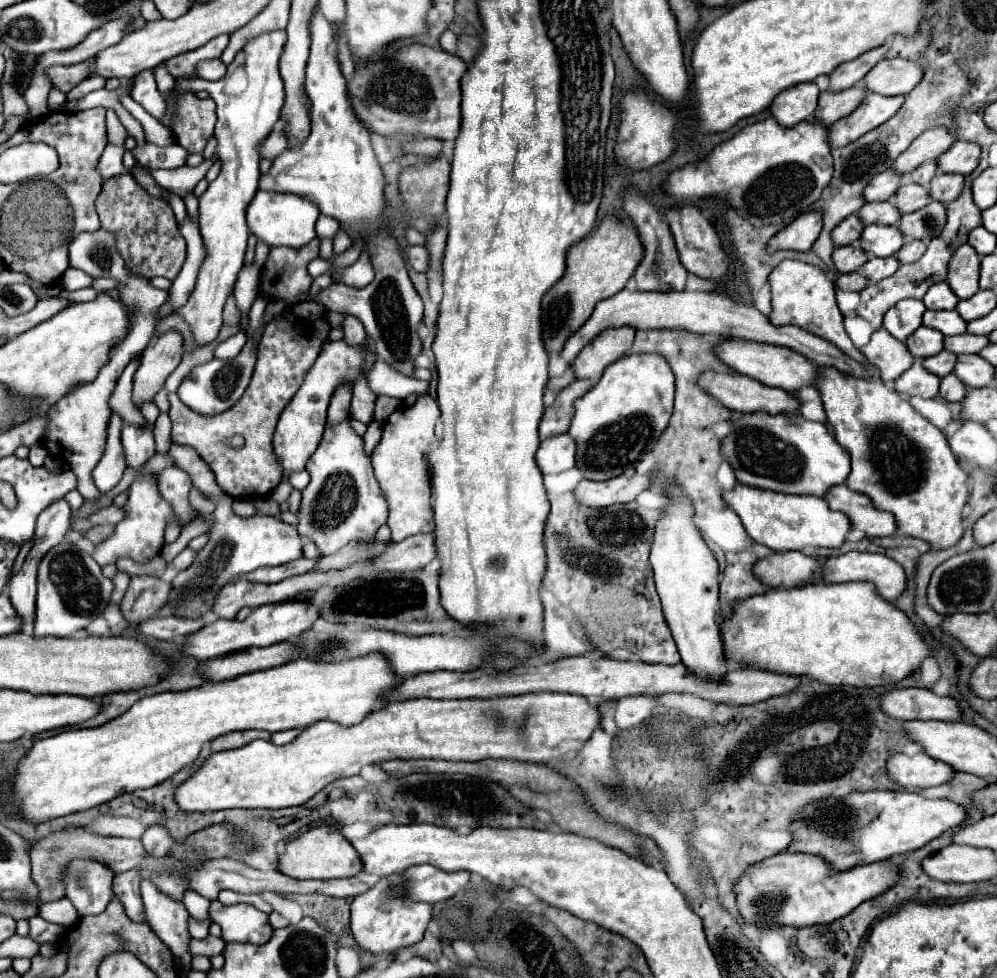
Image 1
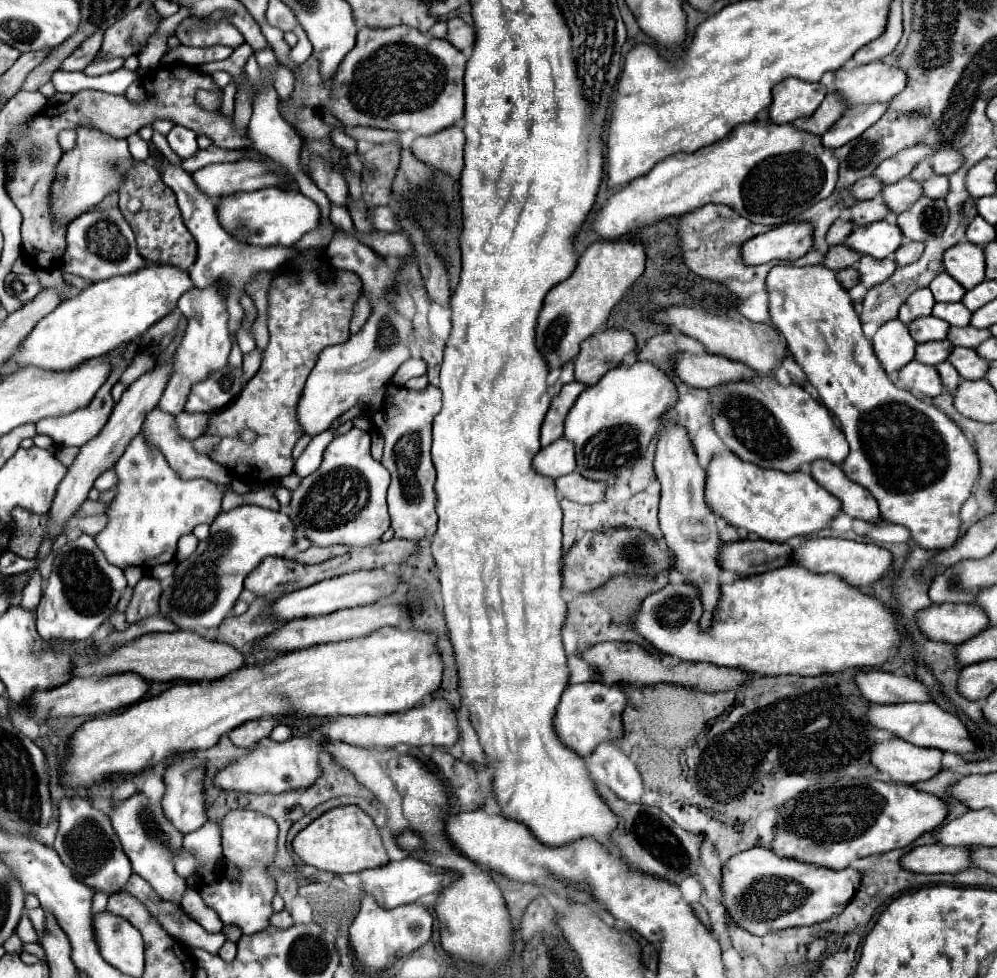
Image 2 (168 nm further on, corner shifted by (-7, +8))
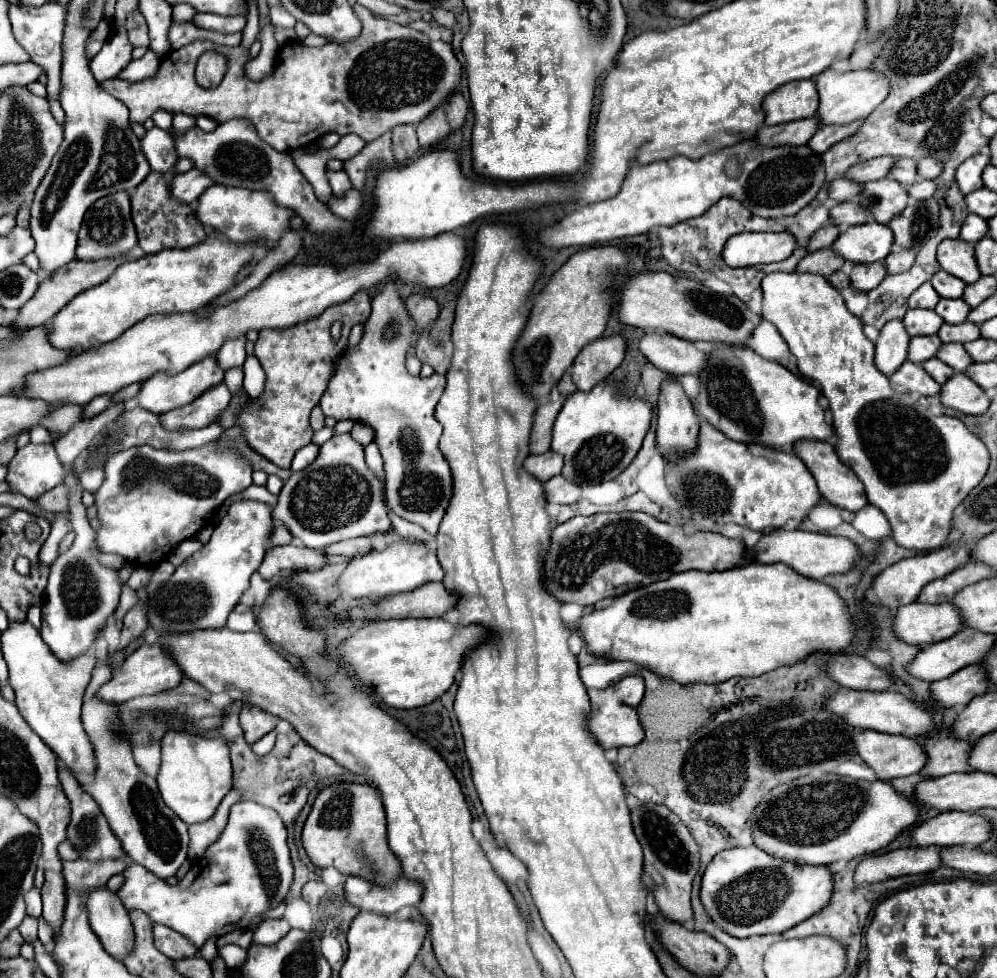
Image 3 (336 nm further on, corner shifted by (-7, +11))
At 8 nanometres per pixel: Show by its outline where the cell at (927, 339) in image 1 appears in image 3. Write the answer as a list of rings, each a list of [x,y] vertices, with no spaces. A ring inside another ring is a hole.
[[[908,310],[904,316],[904,326],[910,336],[930,336],[940,330],[944,320],[934,312],[934,310]]]

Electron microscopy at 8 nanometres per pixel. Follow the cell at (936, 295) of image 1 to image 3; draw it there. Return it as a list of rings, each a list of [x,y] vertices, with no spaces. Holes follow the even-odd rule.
[[[940,270],[932,276],[932,286],[934,290],[942,296],[942,298],[962,298],[962,292],[966,288],[966,284],[962,280],[958,280],[956,276]]]

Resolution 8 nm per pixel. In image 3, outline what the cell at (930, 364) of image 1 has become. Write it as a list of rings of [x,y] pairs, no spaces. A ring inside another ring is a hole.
[[[934,334],[934,336],[914,336],[914,338],[910,340],[908,360],[922,364],[924,360],[934,358],[940,346],[942,346],[942,340],[940,340],[936,334]]]

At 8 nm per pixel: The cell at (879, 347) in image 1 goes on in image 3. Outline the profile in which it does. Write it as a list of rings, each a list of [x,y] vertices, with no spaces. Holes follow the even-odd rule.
[[[890,320],[882,330],[876,342],[876,368],[890,376],[894,374],[908,356],[908,342],[910,336],[900,320]]]

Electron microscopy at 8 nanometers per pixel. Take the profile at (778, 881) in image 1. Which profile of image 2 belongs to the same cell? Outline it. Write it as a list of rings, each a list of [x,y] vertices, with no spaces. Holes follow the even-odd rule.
[[[752,847],[748,851],[734,855],[732,859],[724,863],[722,901],[728,915],[732,915],[734,923],[738,923],[742,929],[754,935],[766,935],[770,931],[780,931],[788,927],[800,927],[800,925],[814,925],[814,923],[830,919],[832,915],[844,911],[844,907],[856,895],[860,883],[862,883],[862,873],[852,867],[842,869],[842,871],[832,871],[832,869],[824,869],[812,863],[802,863],[796,859],[782,859],[774,855],[774,851],[764,849],[764,847]]]

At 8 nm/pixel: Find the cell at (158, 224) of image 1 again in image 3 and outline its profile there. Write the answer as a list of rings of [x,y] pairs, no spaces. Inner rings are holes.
[[[150,172],[144,184],[140,184],[132,194],[132,220],[138,232],[138,244],[146,254],[156,254],[166,248],[190,248],[204,242],[206,230],[196,220],[194,210],[188,204],[176,204],[168,196],[168,182],[158,172]]]

